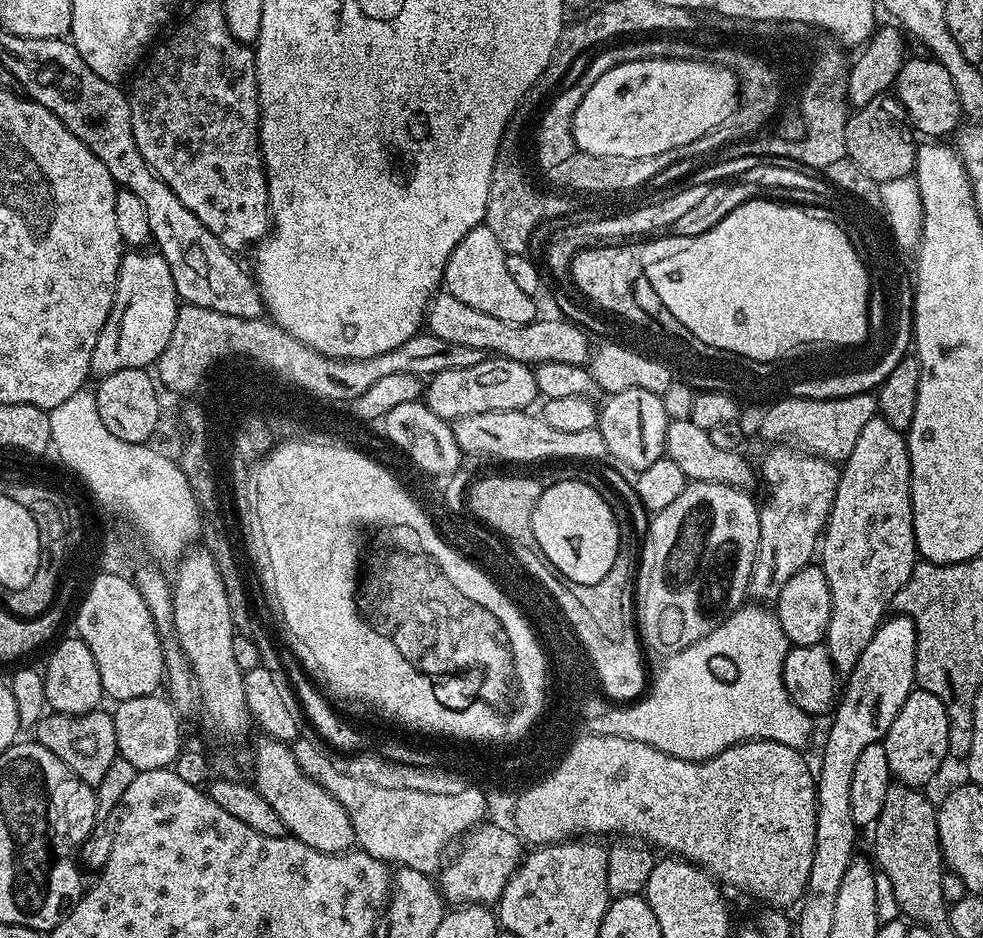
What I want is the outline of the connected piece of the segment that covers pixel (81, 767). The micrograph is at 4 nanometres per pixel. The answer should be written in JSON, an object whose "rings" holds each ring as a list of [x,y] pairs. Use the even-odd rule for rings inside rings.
{"rings":[[[97,710],[71,716],[61,712],[46,714],[34,729],[35,743],[41,744],[54,758],[58,758],[82,782],[93,786],[100,784],[110,770],[110,762],[118,758],[116,751],[116,735],[111,711]]]}

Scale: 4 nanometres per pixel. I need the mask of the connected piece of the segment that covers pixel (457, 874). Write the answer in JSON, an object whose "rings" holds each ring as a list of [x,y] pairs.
{"rings":[[[481,822],[468,829],[459,841],[456,853],[440,868],[438,891],[452,906],[496,906],[506,886],[522,864],[522,840],[511,827]]]}

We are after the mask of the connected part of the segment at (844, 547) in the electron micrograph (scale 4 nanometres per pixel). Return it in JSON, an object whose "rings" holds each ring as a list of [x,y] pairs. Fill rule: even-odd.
{"rings":[[[877,414],[870,418],[870,422],[866,422],[866,426],[862,426],[862,434],[858,434],[858,442],[854,442],[854,450],[851,454],[848,455],[848,459],[843,461],[842,471],[840,473],[840,481],[838,482],[838,490],[836,491],[836,497],[834,498],[834,502],[832,503],[832,510],[828,518],[828,522],[826,525],[826,531],[822,536],[822,556],[824,552],[824,561],[822,561],[822,567],[824,573],[826,574],[826,578],[828,579],[828,585],[830,586],[830,592],[832,594],[832,617],[830,618],[830,626],[828,627],[828,635],[826,637],[826,647],[828,649],[828,653],[832,656],[832,660],[836,663],[837,669],[840,669],[843,673],[849,673],[852,671],[854,665],[858,662],[858,658],[862,654],[862,650],[866,650],[866,646],[870,642],[870,638],[873,634],[876,633],[876,629],[880,627],[882,623],[882,619],[885,617],[886,611],[884,610],[889,608],[889,606],[895,601],[896,595],[898,594],[898,590],[902,590],[902,586],[905,582],[910,578],[910,574],[912,573],[913,568],[916,567],[918,563],[918,553],[916,551],[916,535],[914,534],[914,526],[912,525],[912,467],[910,466],[910,462],[908,461],[908,441],[906,439],[905,433],[901,431],[901,429],[897,428],[895,424],[892,423],[891,419],[885,418],[883,415]]]}

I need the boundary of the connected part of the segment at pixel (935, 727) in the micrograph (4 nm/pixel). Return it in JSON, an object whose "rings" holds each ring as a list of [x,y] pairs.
{"rings":[[[917,687],[906,698],[906,702],[902,702],[902,708],[898,710],[898,716],[894,718],[882,743],[893,777],[910,788],[923,789],[924,784],[935,778],[944,760],[949,759],[948,719],[942,702],[938,702],[938,698],[934,698],[934,694],[925,688]]]}

